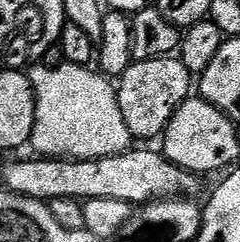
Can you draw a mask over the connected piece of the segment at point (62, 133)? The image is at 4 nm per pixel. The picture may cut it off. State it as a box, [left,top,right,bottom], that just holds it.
[31,63,134,161]

